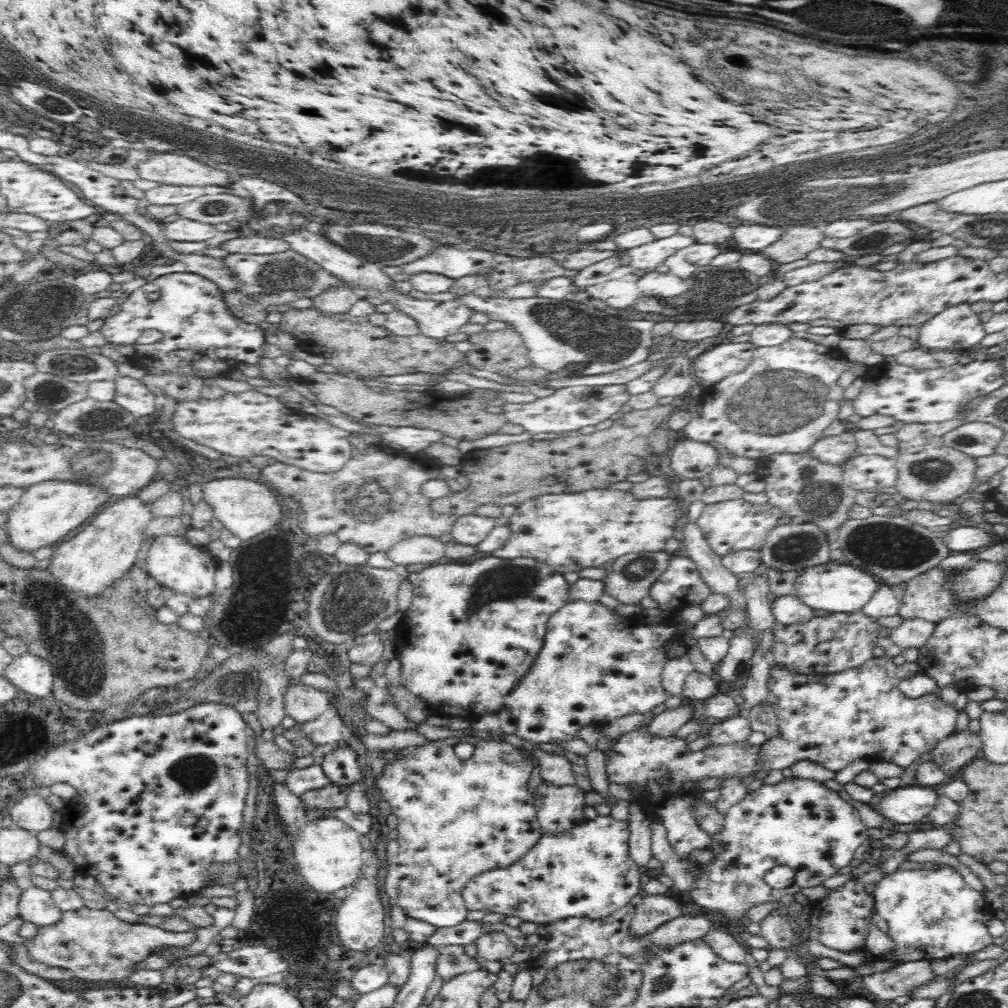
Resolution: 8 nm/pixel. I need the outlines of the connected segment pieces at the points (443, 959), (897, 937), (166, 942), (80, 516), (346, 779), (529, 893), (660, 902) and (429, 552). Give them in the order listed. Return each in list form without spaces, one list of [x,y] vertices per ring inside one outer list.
[[[442,946],[438,947],[438,951],[440,954],[436,958],[436,976],[439,976],[443,982],[463,972],[484,968],[483,961],[477,955],[466,955],[464,946]]]
[[[941,864],[936,869],[898,870],[886,873],[875,886],[875,914],[884,918],[888,924],[886,935],[894,941],[894,950],[875,960],[890,960],[903,963],[914,960],[946,960],[956,954],[972,954],[992,945],[987,922],[992,919],[991,905],[986,902],[983,893],[976,891],[964,881],[952,866]]]
[[[84,905],[75,911],[62,912],[56,924],[38,928],[34,937],[24,938],[24,946],[34,960],[68,969],[74,973],[75,980],[103,982],[126,980],[134,966],[156,952],[162,946],[186,947],[196,939],[192,931],[170,932],[155,926],[129,923],[118,919],[114,913],[96,910]]]
[[[47,480],[29,486],[20,500],[8,512],[5,529],[12,547],[33,552],[44,546],[54,547],[72,529],[86,522],[101,504],[110,500],[110,493],[100,485],[78,481]]]
[[[341,745],[337,751],[330,752],[320,760],[324,775],[338,787],[350,788],[359,783],[363,778],[358,767],[357,748]]]
[[[598,815],[593,821],[561,833],[544,833],[539,842],[523,855],[514,866],[496,868],[474,876],[462,888],[461,896],[468,910],[482,910],[485,914],[497,913],[518,916],[524,922],[545,926],[568,917],[584,917],[602,920],[626,906],[634,896],[642,893],[643,869],[630,857],[629,823],[612,819],[610,815]]]
[[[643,893],[642,903],[634,907],[629,926],[631,936],[644,936],[654,932],[668,920],[682,915],[683,902],[666,897],[666,895],[649,895]]]
[[[414,536],[413,538],[394,543],[387,555],[394,564],[408,566],[408,564],[432,564],[445,554],[445,546],[439,538],[430,536]]]

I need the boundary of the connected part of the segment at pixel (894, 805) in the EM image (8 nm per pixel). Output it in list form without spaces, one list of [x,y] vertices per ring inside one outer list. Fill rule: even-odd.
[[[915,784],[902,788],[902,786],[888,792],[886,796],[878,798],[874,806],[880,814],[882,814],[888,822],[896,822],[896,824],[912,824],[912,822],[922,821],[927,818],[927,814],[934,808],[934,804],[938,799],[935,788],[920,787]]]

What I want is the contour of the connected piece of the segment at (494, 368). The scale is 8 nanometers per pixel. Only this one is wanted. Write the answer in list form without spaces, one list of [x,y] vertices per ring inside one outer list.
[[[507,324],[507,328],[502,330],[493,332],[484,330],[479,333],[471,334],[468,340],[471,343],[471,349],[464,354],[464,360],[474,369],[498,373],[500,376],[521,381],[535,381],[551,373],[548,372],[548,370],[544,370],[544,368],[538,368],[536,364],[530,362],[530,358],[528,358],[528,352],[530,352],[530,350],[526,348],[524,338],[509,324]]]

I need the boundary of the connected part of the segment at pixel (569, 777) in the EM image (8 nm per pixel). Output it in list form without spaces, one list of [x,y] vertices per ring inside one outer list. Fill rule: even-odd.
[[[535,750],[533,752],[533,760],[540,768],[542,781],[558,787],[577,784],[571,768],[572,764],[564,756],[549,754],[542,750]]]

